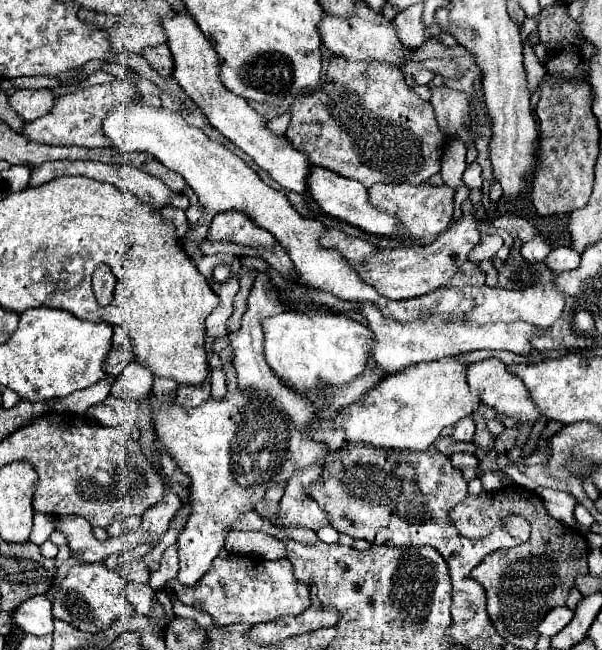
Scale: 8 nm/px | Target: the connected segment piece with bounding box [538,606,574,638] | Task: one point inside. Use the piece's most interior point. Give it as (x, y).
(558, 619)

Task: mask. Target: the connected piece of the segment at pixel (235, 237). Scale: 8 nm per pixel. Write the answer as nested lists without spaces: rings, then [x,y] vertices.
[[[220,212],[210,224],[208,240],[228,240],[236,244],[246,244],[252,248],[268,248],[276,240],[264,228],[258,228],[254,220],[242,212]]]

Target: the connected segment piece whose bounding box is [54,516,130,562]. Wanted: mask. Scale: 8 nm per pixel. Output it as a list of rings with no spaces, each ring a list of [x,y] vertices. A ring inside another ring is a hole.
[[[56,516],[54,526],[66,534],[70,550],[78,552],[82,562],[102,562],[104,558],[130,548],[126,536],[108,538],[104,542],[96,540],[92,536],[92,526],[82,516]]]

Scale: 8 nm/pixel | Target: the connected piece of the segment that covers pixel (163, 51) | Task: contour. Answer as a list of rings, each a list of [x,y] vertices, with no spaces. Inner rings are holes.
[[[162,44],[162,46],[156,46],[156,48],[148,48],[144,52],[144,58],[148,60],[148,64],[164,78],[170,78],[172,72],[174,72],[174,60],[172,60],[172,54],[170,54],[170,48],[168,44]]]

